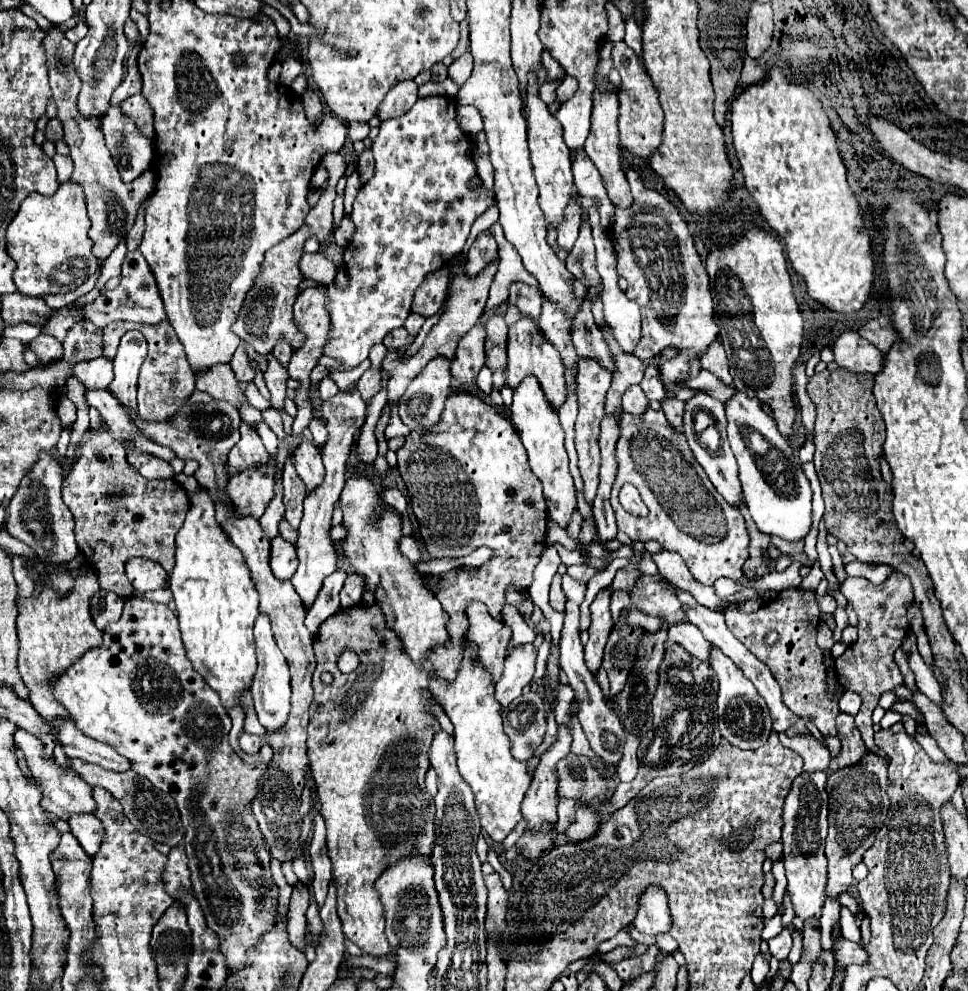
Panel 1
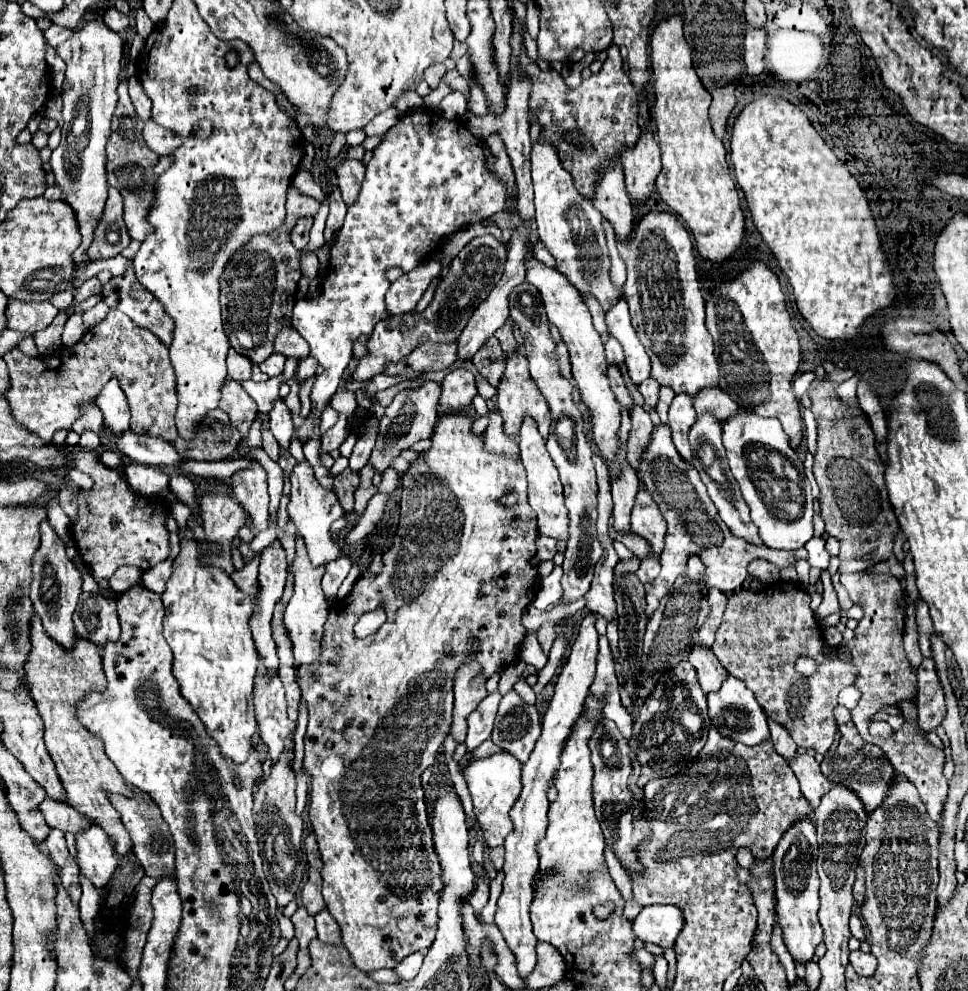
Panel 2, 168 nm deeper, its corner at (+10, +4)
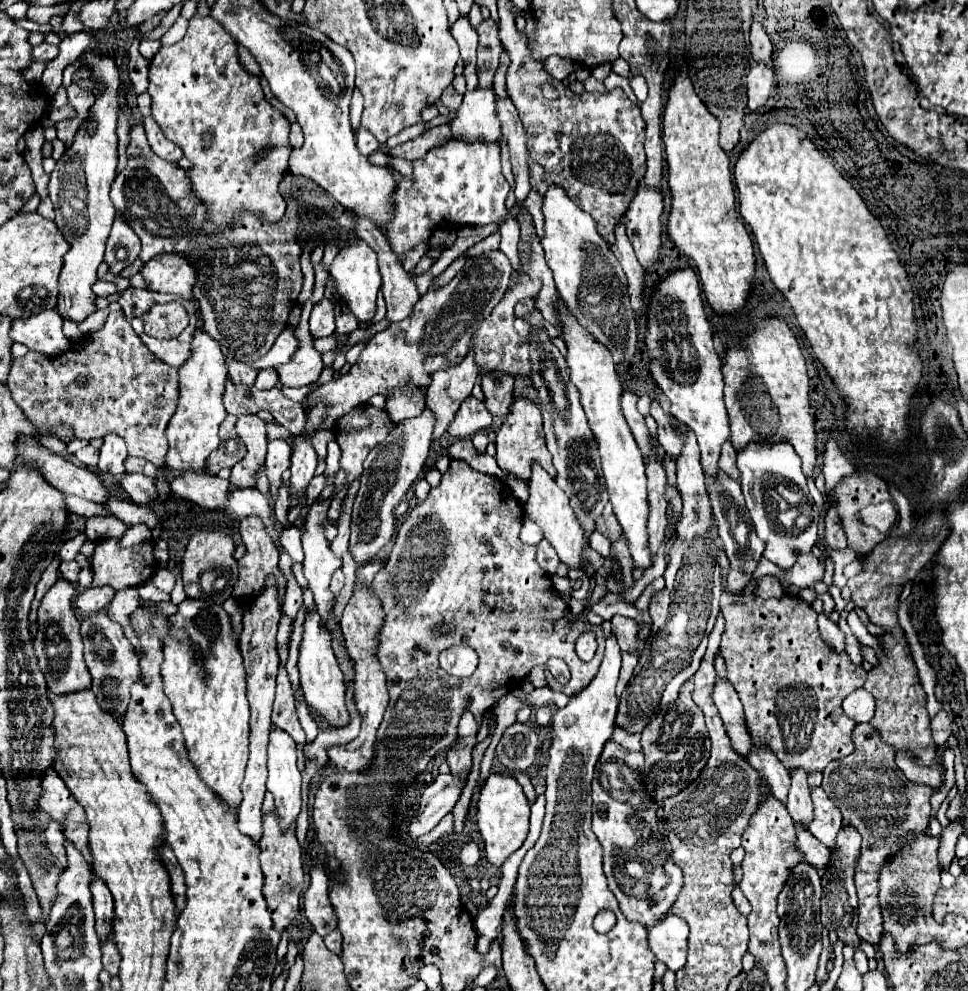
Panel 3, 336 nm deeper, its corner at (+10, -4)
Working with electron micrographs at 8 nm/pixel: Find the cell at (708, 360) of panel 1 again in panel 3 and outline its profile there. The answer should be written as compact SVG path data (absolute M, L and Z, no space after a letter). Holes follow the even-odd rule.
M730 441L724 443L722 447L722 455L720 455L720 469L724 473L728 473L732 479L738 481L738 467L736 467L736 451L730 447Z

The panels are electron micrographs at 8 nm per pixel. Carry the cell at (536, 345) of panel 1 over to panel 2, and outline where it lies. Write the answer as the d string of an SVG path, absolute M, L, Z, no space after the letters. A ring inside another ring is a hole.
M514 351L512 355L506 357L506 371L504 371L504 375L500 379L500 385L498 385L496 405L498 405L498 411L500 411L502 419L504 419L504 429L506 429L508 435L516 437L524 415L532 415L534 421L538 423L540 433L544 437L548 437L548 431L550 431L550 407L546 407L546 397L538 391L538 385L534 383L534 379L530 379L526 355L520 353L520 351Z

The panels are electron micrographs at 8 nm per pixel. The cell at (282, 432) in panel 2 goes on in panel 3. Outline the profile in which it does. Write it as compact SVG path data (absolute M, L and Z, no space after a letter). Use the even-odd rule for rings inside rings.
M276 439L268 443L266 455L266 475L270 481L270 495L276 501L278 489L282 485L282 473L290 467L290 447L284 439Z

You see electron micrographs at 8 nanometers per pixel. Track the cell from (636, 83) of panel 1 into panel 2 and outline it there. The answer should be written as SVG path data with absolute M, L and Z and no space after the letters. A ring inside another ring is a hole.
M648 125L642 127L638 143L622 151L620 161L624 165L628 195L636 199L638 203L646 201L648 195L656 189L654 179L662 169L660 167L660 147Z

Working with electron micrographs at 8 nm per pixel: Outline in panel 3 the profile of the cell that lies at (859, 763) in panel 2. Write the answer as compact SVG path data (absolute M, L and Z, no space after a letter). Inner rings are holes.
M858 723L854 729L854 745L856 751L830 767L824 769L822 789L836 803L842 813L844 827L852 827L862 835L862 847L858 855L858 863L854 869L854 885L858 891L858 935L870 945L878 945L882 937L882 907L878 903L878 871L894 851L898 851L898 843L902 839L910 839L914 835L922 835L928 831L930 823L930 795L932 789L928 785L910 783L904 773L894 763L894 747L884 743L876 729L868 723Z

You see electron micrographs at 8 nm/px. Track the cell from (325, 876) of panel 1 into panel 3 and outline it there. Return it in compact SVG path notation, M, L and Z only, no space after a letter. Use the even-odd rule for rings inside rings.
M322 865L314 867L310 887L304 895L304 915L312 923L314 931L322 937L326 937L338 925L338 917L328 899L328 887L330 887L330 879L326 877L324 867Z

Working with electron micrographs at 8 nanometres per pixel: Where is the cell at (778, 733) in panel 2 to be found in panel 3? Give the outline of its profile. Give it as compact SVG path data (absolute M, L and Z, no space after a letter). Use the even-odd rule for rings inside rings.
M802 769L792 771L792 787L790 787L790 795L788 795L788 813L792 815L792 819L798 825L808 827L808 823L812 823L814 819L814 809L812 809L812 799L810 799L810 789L806 783L806 773Z

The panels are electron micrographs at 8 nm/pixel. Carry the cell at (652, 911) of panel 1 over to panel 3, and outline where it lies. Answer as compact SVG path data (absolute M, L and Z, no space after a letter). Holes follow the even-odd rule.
M668 913L666 919L648 929L648 943L658 961L666 963L670 971L678 971L686 965L688 923Z

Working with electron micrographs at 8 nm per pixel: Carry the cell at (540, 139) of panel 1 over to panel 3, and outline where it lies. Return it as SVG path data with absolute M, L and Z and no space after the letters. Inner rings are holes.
M550 185L542 209L546 231L542 247L546 261L554 271L554 281L562 303L566 303L568 311L578 319L582 327L586 327L592 339L608 347L616 365L630 365L636 357L640 339L636 315L630 307L626 275L620 263L616 261L606 241L598 235L594 219L586 215L586 211L582 211L562 191L562 187Z

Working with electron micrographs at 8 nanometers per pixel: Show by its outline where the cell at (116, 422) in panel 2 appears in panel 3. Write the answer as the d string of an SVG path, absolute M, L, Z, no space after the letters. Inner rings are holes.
M108 433L104 437L104 445L100 449L100 461L98 461L98 471L102 473L110 473L110 475L124 475L128 453L126 453L126 443L122 441L122 437Z

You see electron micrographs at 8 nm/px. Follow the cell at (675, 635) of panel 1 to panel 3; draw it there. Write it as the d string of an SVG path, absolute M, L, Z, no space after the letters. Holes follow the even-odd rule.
M718 681L712 693L712 699L720 711L720 717L724 721L726 733L732 741L734 751L738 751L738 755L742 755L746 759L746 755L750 753L750 733L748 727L744 723L744 711L742 711L742 703L738 699L738 693L734 691L732 683L726 681Z

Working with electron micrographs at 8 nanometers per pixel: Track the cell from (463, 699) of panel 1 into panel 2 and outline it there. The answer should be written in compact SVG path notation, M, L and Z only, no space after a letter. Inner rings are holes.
M508 751L494 753L484 759L470 759L470 763L466 763L466 767L462 769L462 775L466 779L466 785L474 801L474 813L478 817L480 827L486 833L484 839L488 847L502 845L506 835L512 831L512 821L508 811L516 803L522 789L520 773L522 773L522 763L514 755L508 755Z

